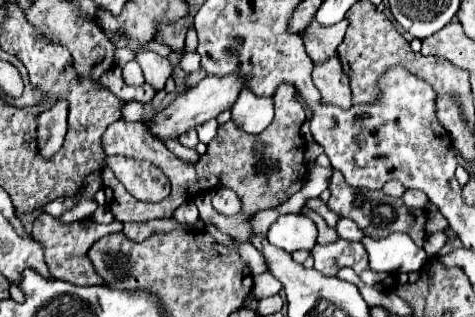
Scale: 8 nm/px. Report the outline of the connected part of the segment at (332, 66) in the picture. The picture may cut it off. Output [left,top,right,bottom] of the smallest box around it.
[312,56,352,108]

